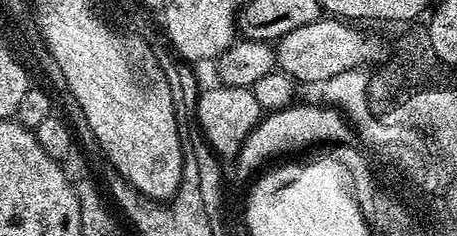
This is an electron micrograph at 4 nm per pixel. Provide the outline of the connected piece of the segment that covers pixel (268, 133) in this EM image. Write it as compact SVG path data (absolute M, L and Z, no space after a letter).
M296 102L282 110L267 113L250 131L235 155L234 174L237 180L249 181L254 173L261 171L270 161L293 155L290 153L302 150L313 143L320 144L319 146L353 145L356 133L346 116L334 107L326 104L319 105Z

